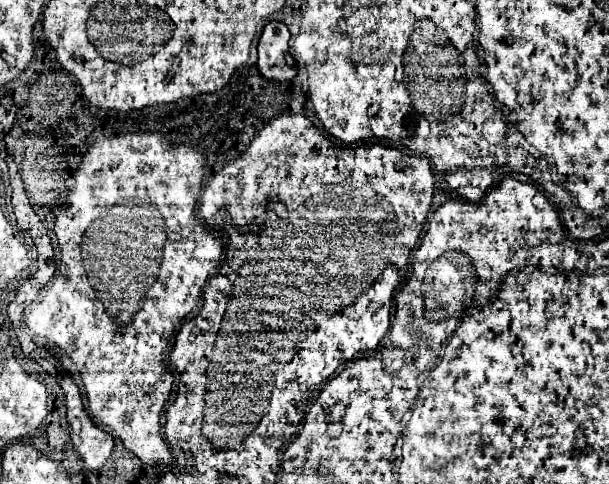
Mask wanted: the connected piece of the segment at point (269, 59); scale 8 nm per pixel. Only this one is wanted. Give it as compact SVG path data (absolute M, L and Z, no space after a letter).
M272 21L264 27L258 43L258 69L266 79L290 81L296 75L296 67L290 67L284 59L288 51L290 31L284 23Z

